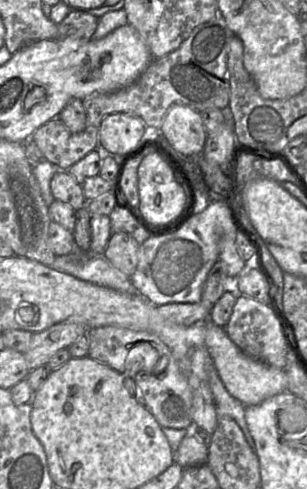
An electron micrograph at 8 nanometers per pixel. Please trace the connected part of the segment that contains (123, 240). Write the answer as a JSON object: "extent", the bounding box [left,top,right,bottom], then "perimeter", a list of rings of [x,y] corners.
{"extent":[103,232,139,277],"perimeter":[[[126,232],[112,233],[103,252],[103,257],[112,266],[130,277],[138,263],[139,245],[132,234]]]}

